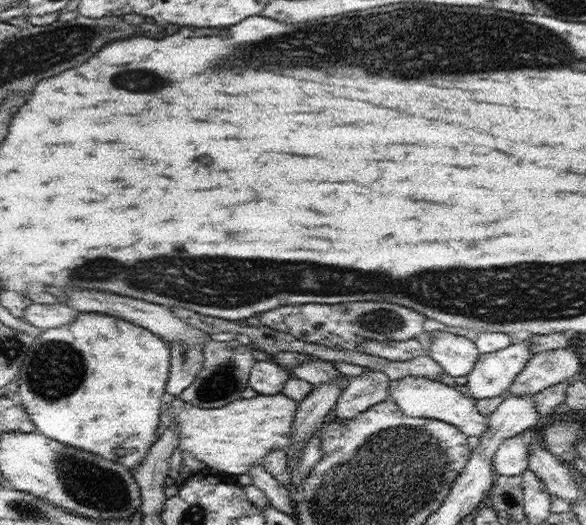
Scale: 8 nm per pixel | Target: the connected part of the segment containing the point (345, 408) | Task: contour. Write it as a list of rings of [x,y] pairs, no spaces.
[[[379,369],[368,374],[348,377],[336,401],[335,420],[345,422],[367,411],[372,405],[389,399],[389,377]]]

